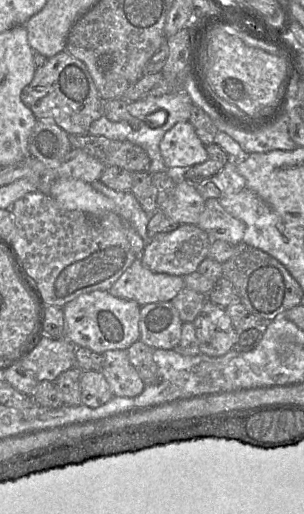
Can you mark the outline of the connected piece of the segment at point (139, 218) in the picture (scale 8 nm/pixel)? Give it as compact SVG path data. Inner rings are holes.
M100 180L92 182L91 185L115 202L119 216L136 230L145 244L151 239L147 232L147 225L151 215L143 210L131 191L120 192L113 190Z

